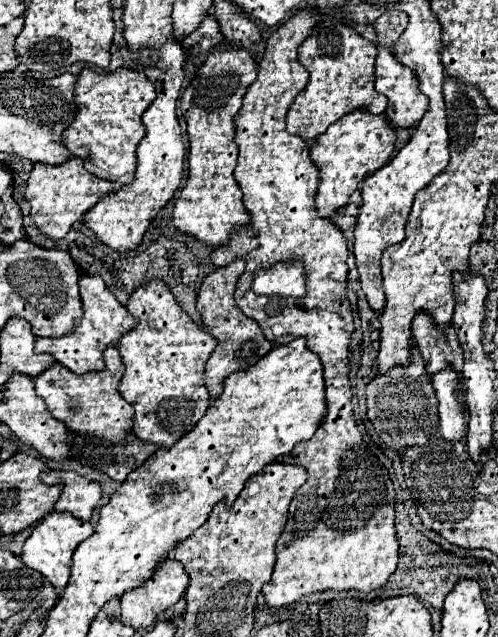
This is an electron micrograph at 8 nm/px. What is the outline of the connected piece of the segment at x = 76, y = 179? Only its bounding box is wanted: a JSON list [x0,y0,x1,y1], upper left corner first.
[25,157,119,239]

